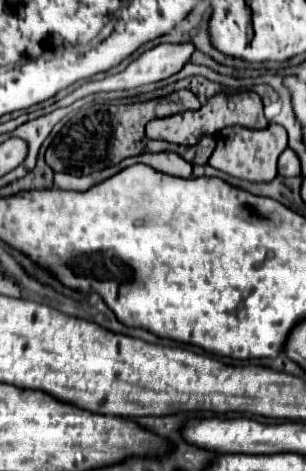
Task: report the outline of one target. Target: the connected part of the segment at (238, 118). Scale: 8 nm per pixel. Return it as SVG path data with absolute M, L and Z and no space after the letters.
M239 92L239 94L217 94L209 98L205 106L201 106L195 112L183 112L167 118L157 118L147 124L147 138L149 140L165 140L171 144L181 144L181 146L195 146L205 134L215 134L227 126L243 126L251 130L263 130L263 126L269 126L269 122L263 116L263 104L255 92Z

